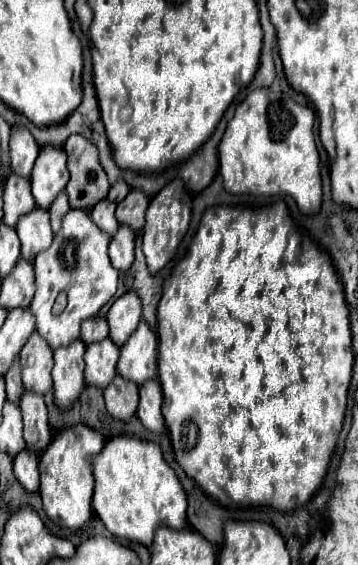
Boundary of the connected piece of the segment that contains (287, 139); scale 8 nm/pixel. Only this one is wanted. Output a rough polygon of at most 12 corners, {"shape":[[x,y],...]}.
{"shape":[[269,88],[219,144],[231,194],[289,194],[321,210],[315,116]]}

